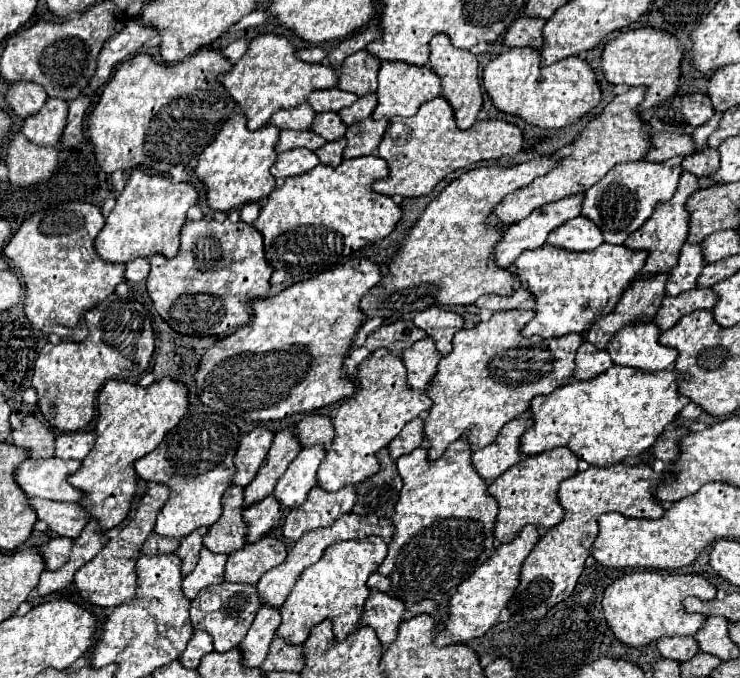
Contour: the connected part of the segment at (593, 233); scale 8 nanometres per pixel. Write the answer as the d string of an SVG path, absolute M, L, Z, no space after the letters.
M575 217L549 233L547 243L567 251L593 251L603 243L603 235L587 217Z

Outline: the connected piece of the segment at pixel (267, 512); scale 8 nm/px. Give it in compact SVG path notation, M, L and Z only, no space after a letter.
M267 497L259 505L253 505L243 511L243 521L247 523L247 543L257 543L261 537L265 537L269 531L273 531L279 525L281 513L279 513L279 503L275 497Z

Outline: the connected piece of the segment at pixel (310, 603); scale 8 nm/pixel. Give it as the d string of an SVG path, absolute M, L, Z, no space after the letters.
M375 535L329 545L323 557L301 573L287 601L279 609L283 619L281 619L281 625L277 627L277 637L285 639L291 645L301 645L305 637L309 635L311 627L325 619L331 619L333 623L335 641L341 641L349 633L353 633L363 613L365 599L369 597L367 579L373 573L373 569L381 565L385 555L387 555L387 543Z

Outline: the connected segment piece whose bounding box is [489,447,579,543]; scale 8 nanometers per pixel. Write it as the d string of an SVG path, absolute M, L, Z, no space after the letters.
M557 447L553 451L545 451L533 457L523 457L517 465L513 465L499 479L495 479L489 485L489 495L495 497L499 503L495 541L513 541L527 523L543 529L557 525L563 519L563 509L557 503L559 483L577 473L577 463L579 459L567 447Z

